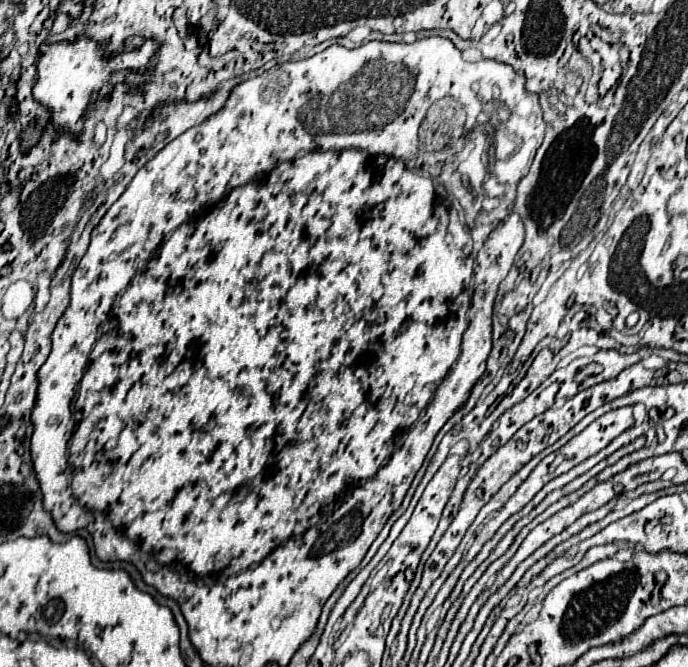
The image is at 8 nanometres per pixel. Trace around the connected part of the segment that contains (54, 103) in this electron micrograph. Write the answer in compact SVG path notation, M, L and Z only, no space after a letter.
M79 38L75 42L59 42L59 44L43 44L43 56L37 62L39 80L33 88L35 100L43 102L53 112L55 128L69 128L71 132L79 132L83 126L83 112L91 100L103 98L101 86L107 84L115 72L123 70L137 70L147 72L151 70L151 56L157 52L159 44L155 40L147 40L141 48L131 52L121 52L117 58L105 60L103 50L89 38Z

